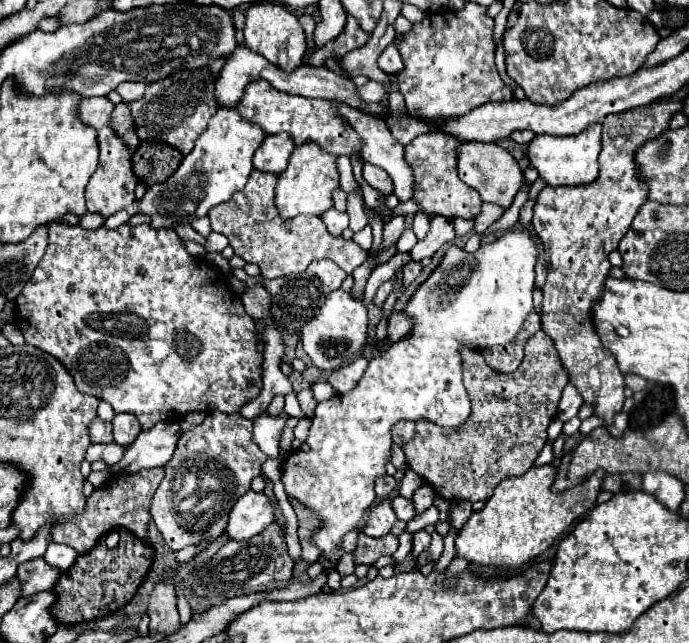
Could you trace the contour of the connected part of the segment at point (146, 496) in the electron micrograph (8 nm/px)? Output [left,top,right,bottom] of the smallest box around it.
[50,468,164,554]

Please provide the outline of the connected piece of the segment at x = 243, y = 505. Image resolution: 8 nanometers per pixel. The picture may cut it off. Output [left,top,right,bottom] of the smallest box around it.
[226,490,274,540]

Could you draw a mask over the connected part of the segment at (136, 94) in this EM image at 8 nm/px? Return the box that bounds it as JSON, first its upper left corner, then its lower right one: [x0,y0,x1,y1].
[116,82,146,102]

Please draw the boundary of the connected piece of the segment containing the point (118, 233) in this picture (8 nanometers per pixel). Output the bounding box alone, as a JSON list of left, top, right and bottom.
[14,222,262,428]

